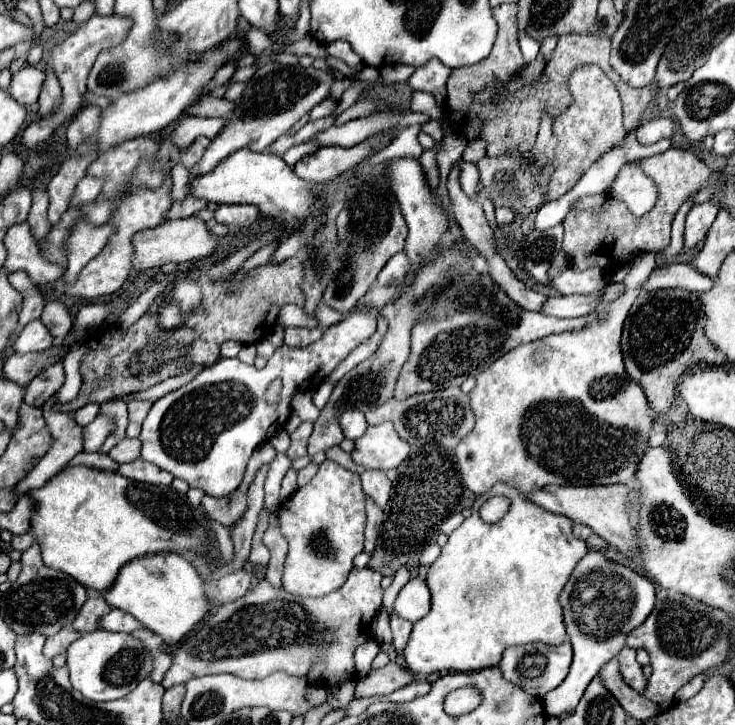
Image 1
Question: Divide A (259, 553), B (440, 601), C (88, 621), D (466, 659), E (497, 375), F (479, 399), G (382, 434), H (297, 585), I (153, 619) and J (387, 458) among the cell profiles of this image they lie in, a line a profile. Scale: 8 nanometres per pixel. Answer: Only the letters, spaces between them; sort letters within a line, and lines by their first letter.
A
B D
C
E F
G J
H
I

